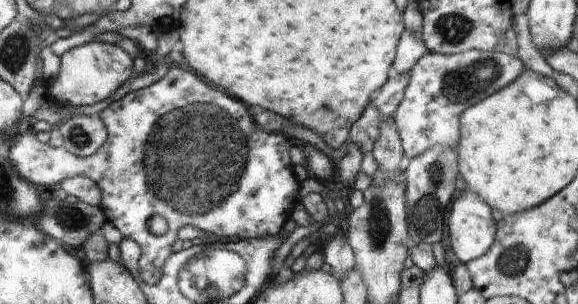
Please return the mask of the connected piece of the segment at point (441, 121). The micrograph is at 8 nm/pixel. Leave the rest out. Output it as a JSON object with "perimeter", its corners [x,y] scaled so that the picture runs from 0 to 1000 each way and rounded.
{"perimeter":[[[817,164],[789,181],[735,174],[713,217],[696,332],[678,385],[692,454],[697,507],[709,523],[716,523],[756,477],[779,487],[780,493],[791,490],[796,464],[796,382],[810,355],[829,342],[834,329],[855,309],[855,303],[881,283],[893,257],[903,247],[907,230],[905,207],[894,184],[881,184],[879,178],[856,168]]]}

